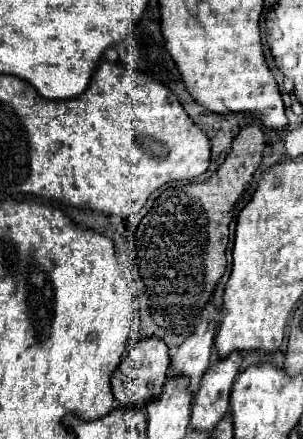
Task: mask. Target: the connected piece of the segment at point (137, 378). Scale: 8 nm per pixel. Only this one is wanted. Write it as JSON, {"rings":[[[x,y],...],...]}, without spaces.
{"rings":[[[156,338],[138,340],[112,376],[112,392],[117,403],[126,408],[144,408],[150,400],[154,400],[160,394],[166,380],[168,366],[170,366],[170,356],[162,340]]]}

